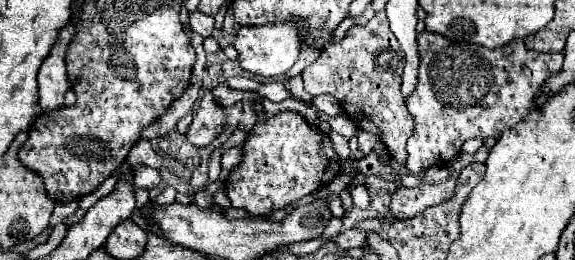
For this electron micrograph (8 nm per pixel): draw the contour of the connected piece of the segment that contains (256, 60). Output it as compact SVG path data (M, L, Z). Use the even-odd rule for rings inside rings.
M266 24L260 28L240 28L234 46L238 50L238 62L244 70L272 78L272 76L280 76L286 70L290 70L290 66L296 62L298 54L300 54L300 32L296 24Z

